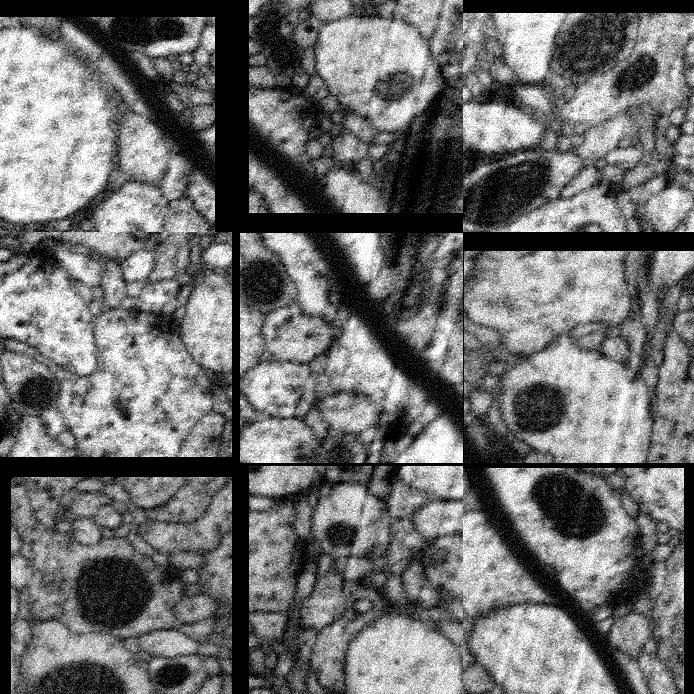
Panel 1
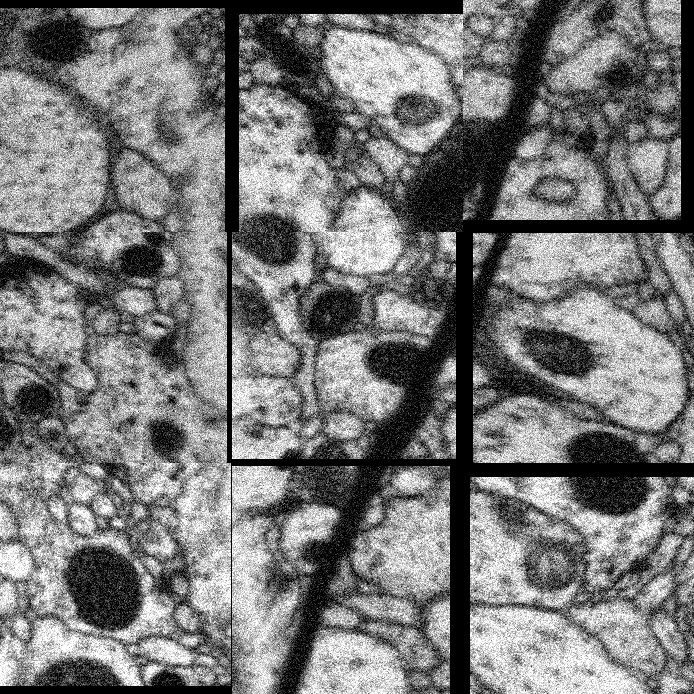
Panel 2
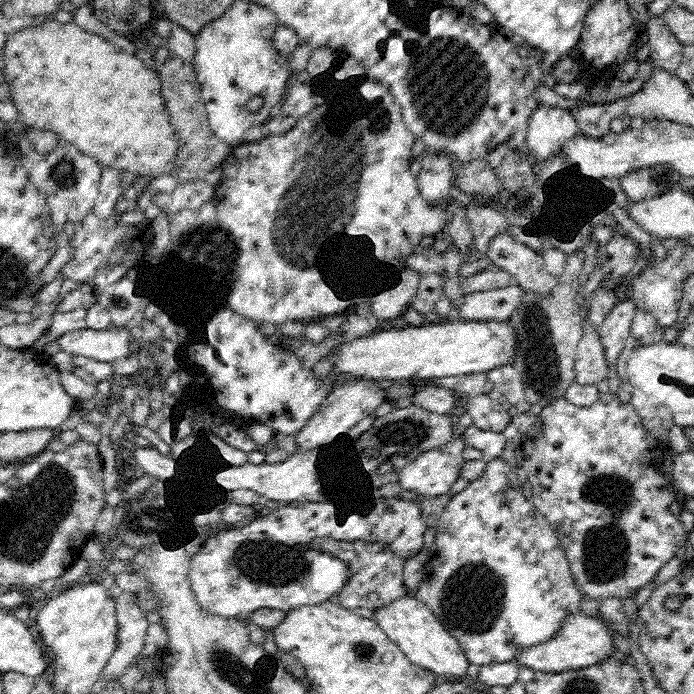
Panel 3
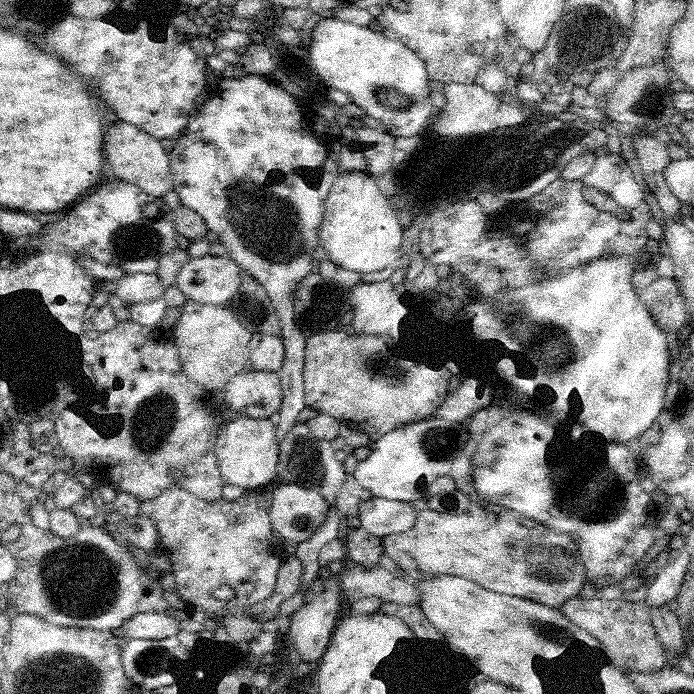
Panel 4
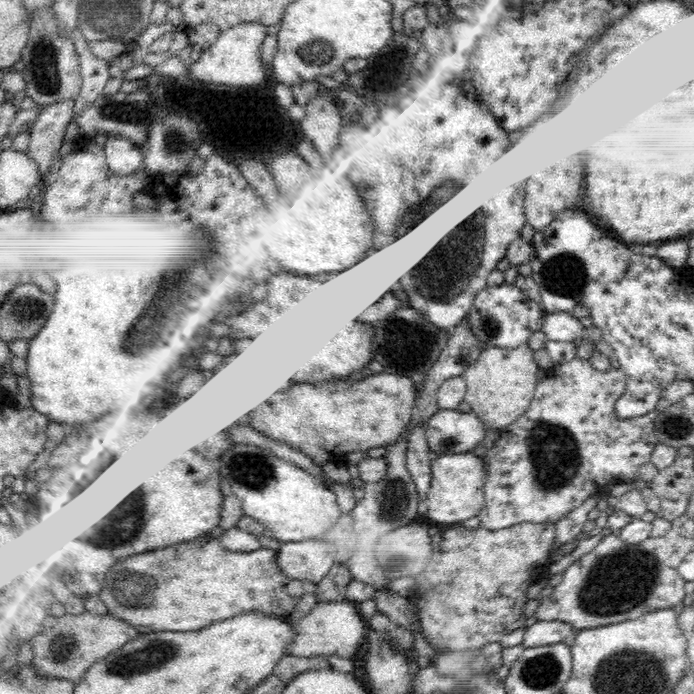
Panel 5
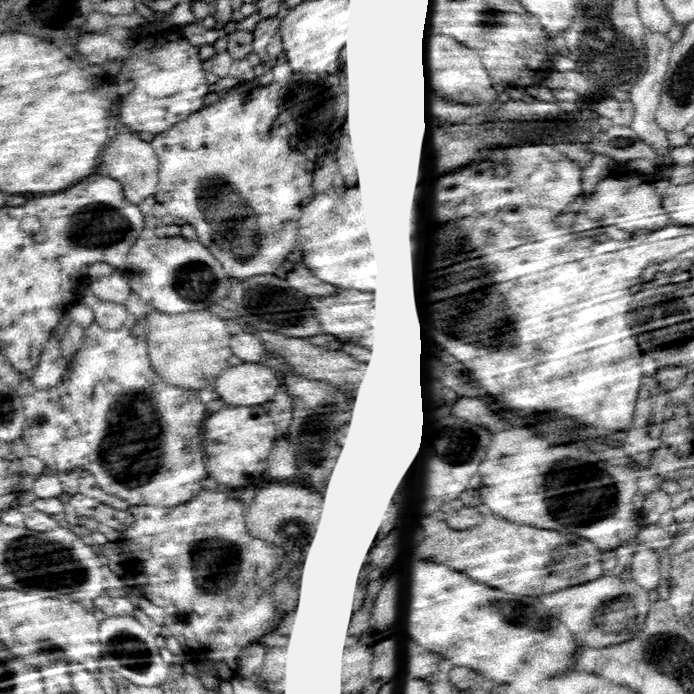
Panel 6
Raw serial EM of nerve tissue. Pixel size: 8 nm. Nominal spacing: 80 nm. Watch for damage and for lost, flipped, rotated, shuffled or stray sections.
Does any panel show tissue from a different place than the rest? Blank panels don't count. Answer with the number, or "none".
3

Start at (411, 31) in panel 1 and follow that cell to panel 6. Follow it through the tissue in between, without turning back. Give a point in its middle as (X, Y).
(329, 32)

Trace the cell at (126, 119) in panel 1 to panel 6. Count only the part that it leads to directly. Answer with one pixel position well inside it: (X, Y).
(131, 161)

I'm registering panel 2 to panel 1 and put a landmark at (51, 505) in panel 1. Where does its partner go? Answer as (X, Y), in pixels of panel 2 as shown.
(51, 486)

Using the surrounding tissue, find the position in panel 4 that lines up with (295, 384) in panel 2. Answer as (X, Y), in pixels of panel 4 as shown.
(283, 380)

